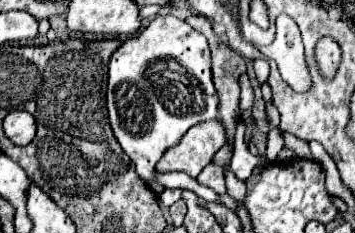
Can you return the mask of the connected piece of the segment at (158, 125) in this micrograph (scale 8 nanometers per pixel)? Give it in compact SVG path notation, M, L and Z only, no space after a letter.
M156 16L148 28L124 40L108 64L108 116L116 140L148 184L156 162L198 122L216 118L218 94L210 76L206 38L184 20Z

